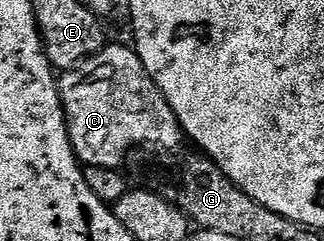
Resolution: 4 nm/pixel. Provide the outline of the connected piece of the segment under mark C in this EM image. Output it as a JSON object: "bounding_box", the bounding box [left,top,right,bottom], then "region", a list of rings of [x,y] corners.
{"bounding_box":[59,45,183,168],"region":[[[106,45],[101,48],[101,52],[97,55],[92,55],[90,59],[85,59],[82,63],[78,63],[72,71],[64,72],[59,79],[59,94],[61,97],[61,108],[65,111],[65,121],[69,125],[69,140],[73,146],[73,151],[77,155],[77,162],[85,167],[111,167],[116,168],[118,166],[117,159],[121,159],[128,153],[132,147],[141,147],[144,143],[150,143],[153,147],[165,147],[161,149],[177,149],[183,140],[183,132],[181,129],[181,122],[175,117],[175,113],[171,109],[169,103],[163,97],[161,90],[153,83],[153,79],[145,71],[141,58],[137,56],[136,50],[132,46],[126,45],[126,47],[112,47],[112,45]]]}

